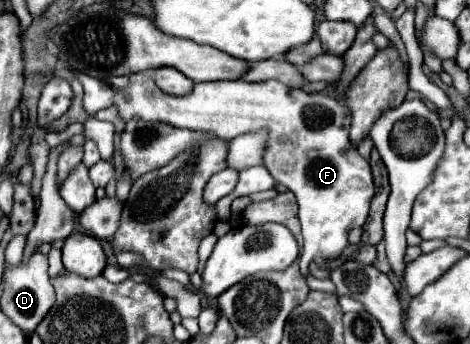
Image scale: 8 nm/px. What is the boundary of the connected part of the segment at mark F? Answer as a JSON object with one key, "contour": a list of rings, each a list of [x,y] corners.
{"contour":[[[140,72],[130,76],[126,88],[120,88],[114,106],[118,112],[126,112],[126,122],[130,118],[158,120],[188,130],[212,132],[226,142],[238,134],[266,130],[268,148],[264,152],[264,166],[278,184],[294,192],[300,206],[298,218],[304,236],[300,270],[304,276],[310,272],[310,262],[324,266],[326,260],[338,258],[348,246],[348,232],[366,222],[374,196],[370,164],[348,138],[348,106],[332,96],[304,92],[302,88],[290,88],[276,80],[254,84],[244,80],[198,82],[192,94],[170,96],[154,84],[148,72]]]}

